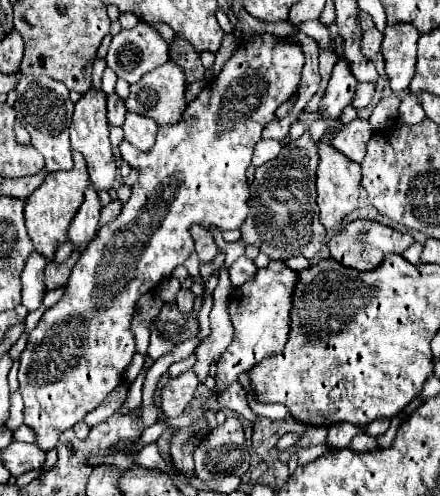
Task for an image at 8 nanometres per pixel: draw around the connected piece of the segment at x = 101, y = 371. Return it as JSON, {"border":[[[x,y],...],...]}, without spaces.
{"border":[[[273,34],[251,36],[237,46],[217,78],[201,90],[197,100],[187,104],[183,118],[173,126],[159,128],[153,150],[141,152],[129,142],[119,146],[123,160],[139,170],[139,178],[131,186],[131,198],[121,214],[103,226],[99,236],[87,246],[69,276],[65,296],[41,316],[21,352],[19,390],[25,400],[25,424],[35,430],[37,444],[45,452],[55,448],[61,432],[83,420],[87,412],[95,410],[123,382],[123,372],[135,354],[135,338],[131,332],[135,304],[195,252],[195,240],[189,234],[191,226],[199,224],[205,230],[235,230],[245,222],[249,200],[245,172],[251,166],[253,148],[261,140],[265,124],[275,118],[275,110],[297,92],[303,62],[305,56],[297,42]]]}

